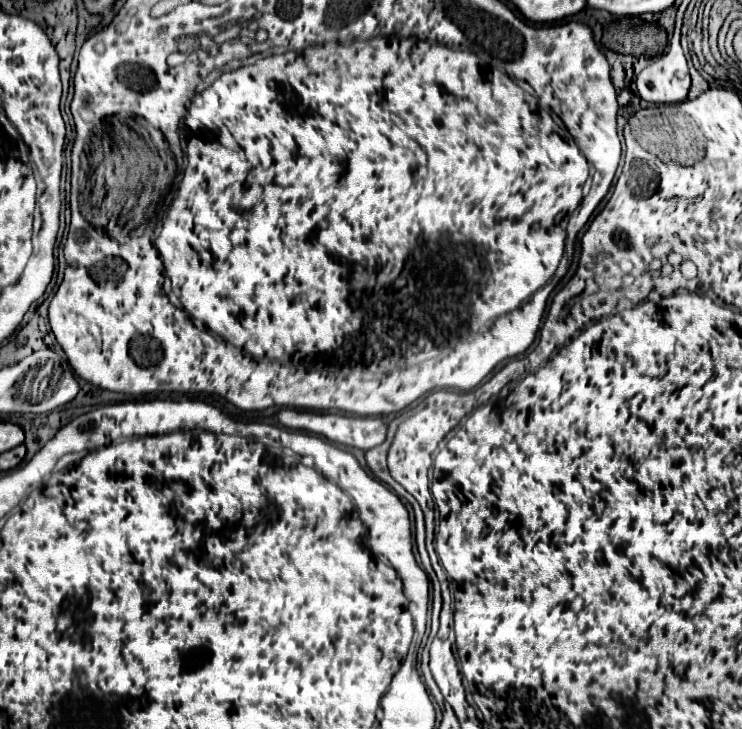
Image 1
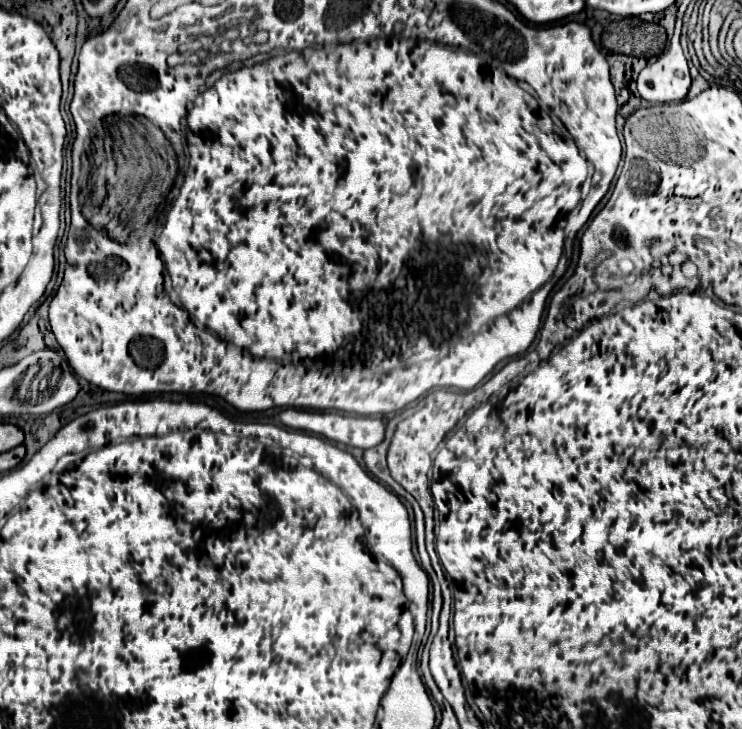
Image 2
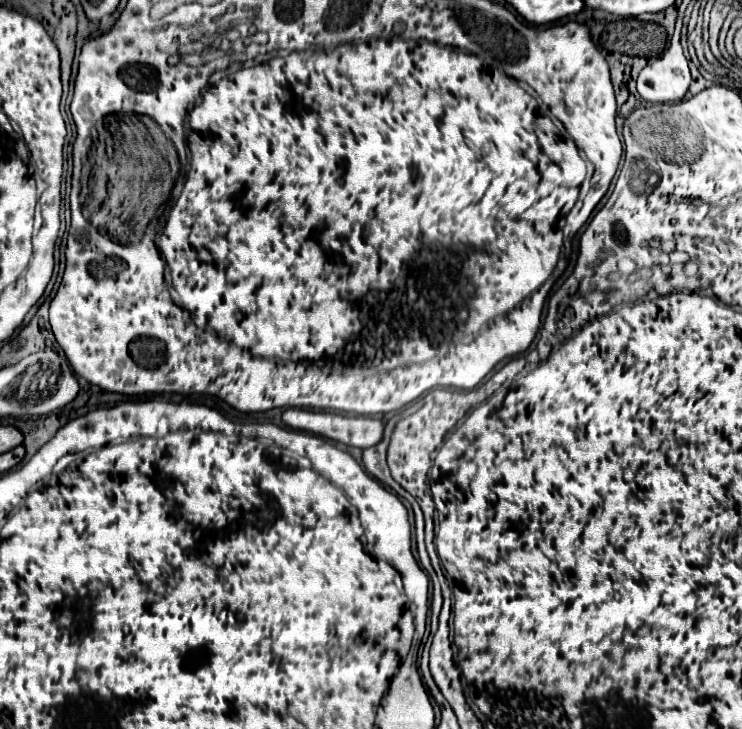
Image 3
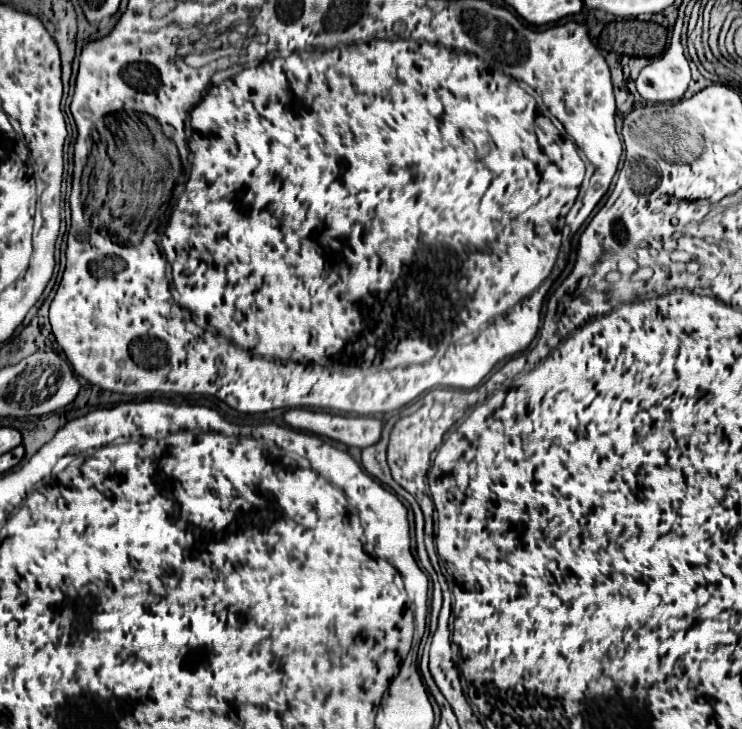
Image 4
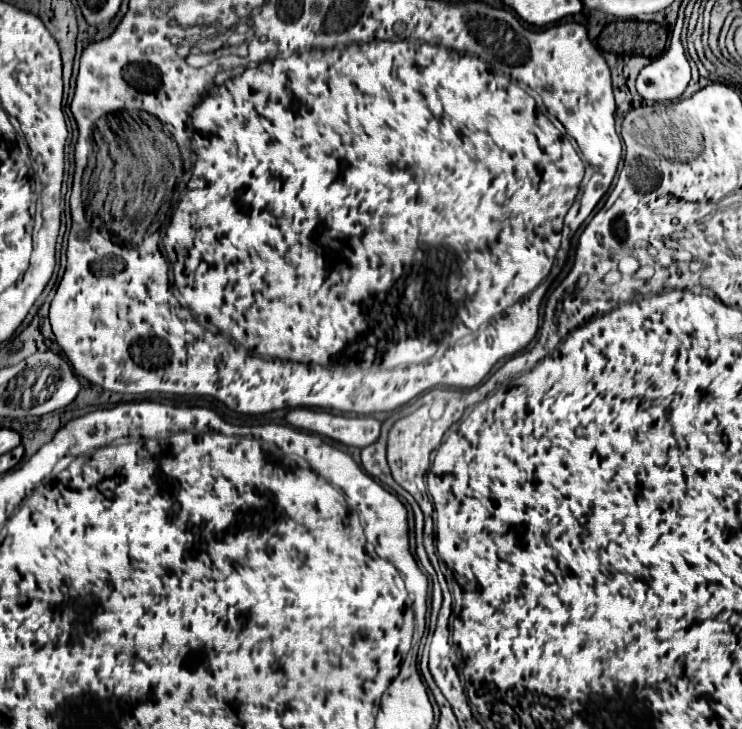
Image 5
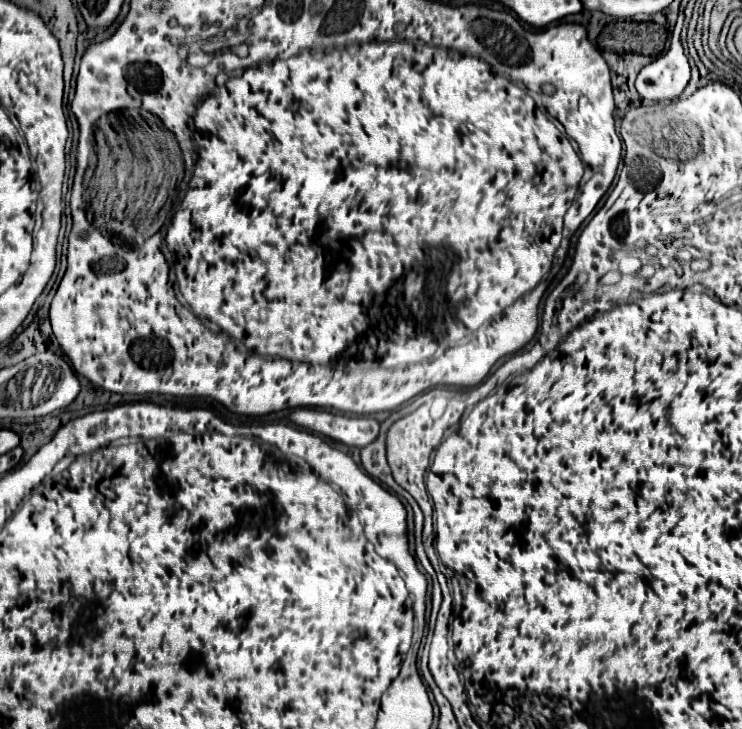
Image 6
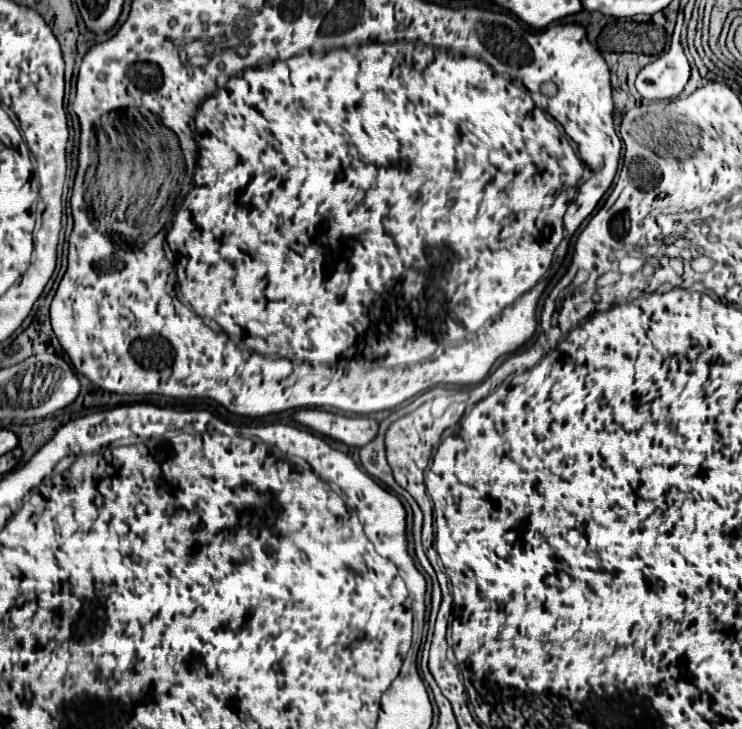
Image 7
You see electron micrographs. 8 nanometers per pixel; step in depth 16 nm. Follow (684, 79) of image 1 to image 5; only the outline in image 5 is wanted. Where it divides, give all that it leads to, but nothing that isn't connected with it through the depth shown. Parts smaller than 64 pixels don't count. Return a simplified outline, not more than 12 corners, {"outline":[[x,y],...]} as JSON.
{"outline":[[680,22],[670,46],[636,78],[646,100],[676,100],[690,82]]}

